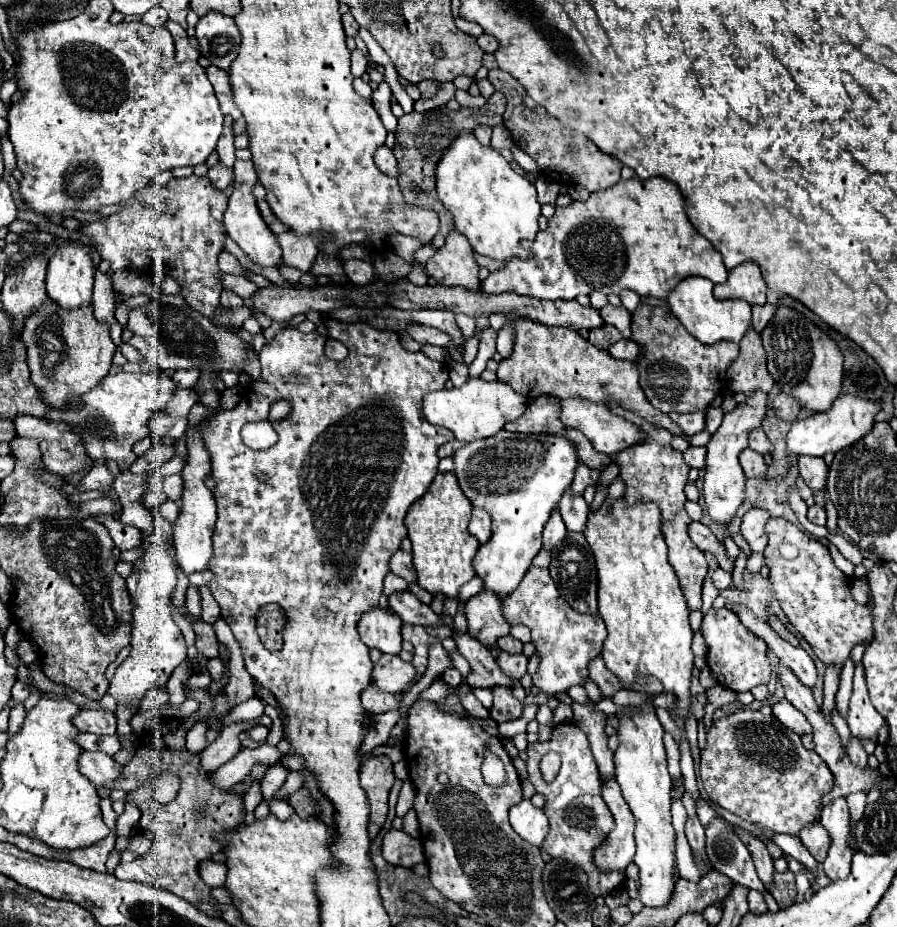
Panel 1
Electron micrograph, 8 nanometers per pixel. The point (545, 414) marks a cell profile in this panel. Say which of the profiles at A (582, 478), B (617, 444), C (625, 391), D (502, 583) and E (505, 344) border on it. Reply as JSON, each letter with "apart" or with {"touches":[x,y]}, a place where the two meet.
{"A":"apart","B":{"touches":[558,415]},"C":{"touches":[543,396]},"D":{"touches":[532,433]},"E":"apart"}

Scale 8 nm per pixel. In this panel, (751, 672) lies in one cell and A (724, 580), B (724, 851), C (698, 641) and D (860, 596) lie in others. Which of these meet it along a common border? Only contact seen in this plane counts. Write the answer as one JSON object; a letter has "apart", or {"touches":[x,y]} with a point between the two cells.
{"A":"apart","B":"apart","C":{"touches":[705,641]},"D":"apart"}

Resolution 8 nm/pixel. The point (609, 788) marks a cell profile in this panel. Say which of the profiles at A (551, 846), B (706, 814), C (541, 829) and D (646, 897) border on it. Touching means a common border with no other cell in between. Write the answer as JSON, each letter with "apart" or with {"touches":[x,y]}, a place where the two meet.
{"A":{"touches":[604,836]},"B":"apart","C":"apart","D":{"touches":[630,814]}}

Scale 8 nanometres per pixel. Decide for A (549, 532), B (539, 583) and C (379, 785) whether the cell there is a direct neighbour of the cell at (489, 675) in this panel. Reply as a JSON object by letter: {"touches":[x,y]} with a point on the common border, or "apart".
{"A":"apart","B":"apart","C":"apart"}

